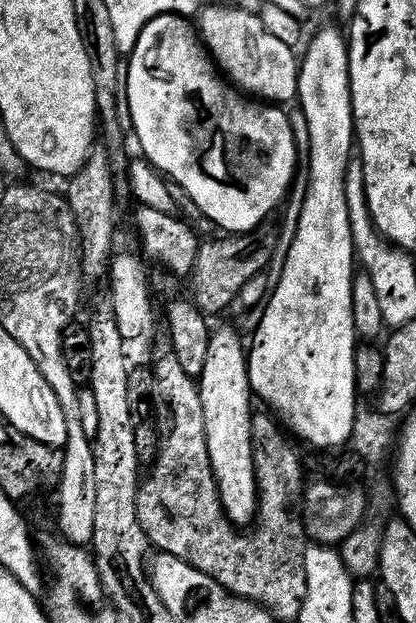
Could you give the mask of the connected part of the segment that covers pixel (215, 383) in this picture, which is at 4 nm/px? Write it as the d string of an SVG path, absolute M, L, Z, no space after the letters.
M229 327L209 336L209 348L202 373L196 380L203 405L207 453L225 516L234 525L249 525L257 514L257 478L253 472L253 415L249 411L249 365L241 339Z

